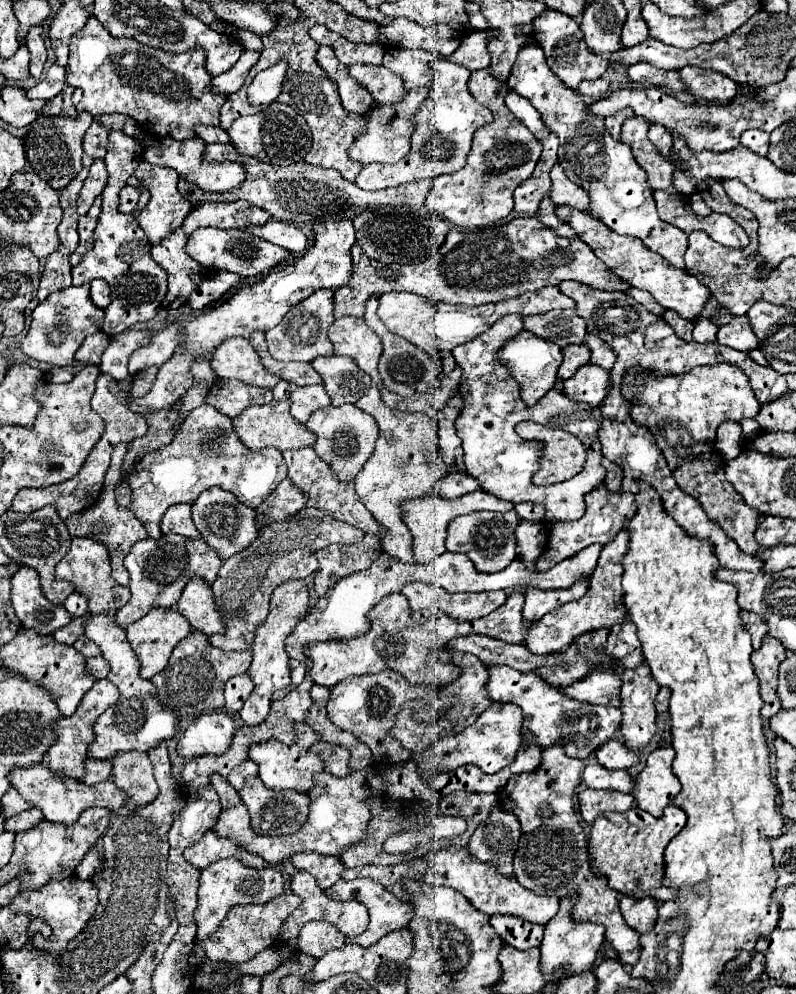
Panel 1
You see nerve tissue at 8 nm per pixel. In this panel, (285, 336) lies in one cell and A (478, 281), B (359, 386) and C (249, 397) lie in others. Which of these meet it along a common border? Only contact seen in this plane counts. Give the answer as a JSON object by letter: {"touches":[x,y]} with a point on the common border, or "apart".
{"A":{"touches":[333,304]},"B":{"touches":[320,356]},"C":"apart"}

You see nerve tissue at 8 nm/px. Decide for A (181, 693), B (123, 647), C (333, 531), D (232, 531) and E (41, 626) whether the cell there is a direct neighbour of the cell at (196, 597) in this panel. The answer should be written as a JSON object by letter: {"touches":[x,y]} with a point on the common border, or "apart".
{"A":{"touches":[203,633]},"B":"apart","C":{"touches":[218,611]},"D":"apart","E":"apart"}

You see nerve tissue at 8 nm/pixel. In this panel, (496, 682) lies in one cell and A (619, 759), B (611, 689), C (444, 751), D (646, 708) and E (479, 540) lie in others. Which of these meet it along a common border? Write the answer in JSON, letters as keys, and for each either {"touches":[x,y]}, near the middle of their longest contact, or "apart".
{"A":{"touches":[603,743]},"B":{"touches":[585,702]},"C":{"touches":[517,706]},"D":{"touches":[620,721]},"E":"apart"}

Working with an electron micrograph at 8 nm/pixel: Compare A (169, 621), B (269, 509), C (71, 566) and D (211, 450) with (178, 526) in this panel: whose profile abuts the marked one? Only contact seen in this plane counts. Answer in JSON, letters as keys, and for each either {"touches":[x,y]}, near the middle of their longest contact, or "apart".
{"A":"apart","B":"apart","C":"apart","D":{"touches":[165,513]}}

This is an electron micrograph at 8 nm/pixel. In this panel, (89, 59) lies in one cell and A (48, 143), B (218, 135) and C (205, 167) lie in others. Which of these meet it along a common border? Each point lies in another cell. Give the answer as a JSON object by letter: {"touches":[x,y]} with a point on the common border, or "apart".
{"A":{"touches":[88,113]},"B":{"touches":[204,125]},"C":{"touches":[174,138]}}

